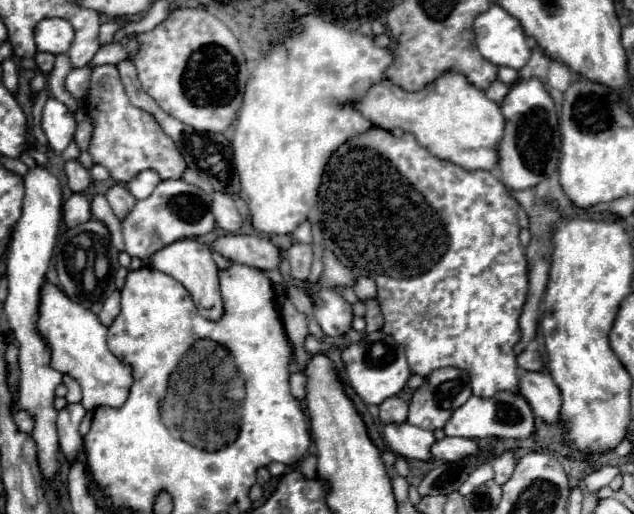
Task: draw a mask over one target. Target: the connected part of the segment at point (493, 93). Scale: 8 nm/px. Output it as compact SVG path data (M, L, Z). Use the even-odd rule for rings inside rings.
M495 80L495 82L485 90L487 98L493 100L493 102L501 102L501 98L505 98L507 92L509 92L509 86L503 84L503 82L499 82L499 80Z

